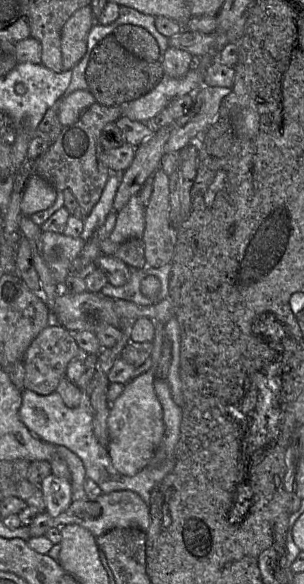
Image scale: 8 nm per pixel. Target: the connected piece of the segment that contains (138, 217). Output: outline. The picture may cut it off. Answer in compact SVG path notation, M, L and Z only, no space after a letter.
M138 195L132 196L117 213L116 223L109 240L122 244L131 239L142 239L145 228L145 209Z

